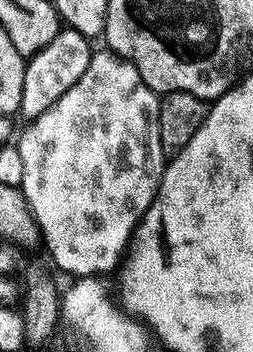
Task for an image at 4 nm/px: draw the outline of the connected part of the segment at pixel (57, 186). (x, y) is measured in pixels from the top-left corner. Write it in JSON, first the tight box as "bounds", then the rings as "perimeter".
{"bounds":[16,51,168,277],"perimeter":[[[103,51],[95,52],[88,63],[88,71],[60,95],[60,99],[40,117],[33,118],[30,125],[22,133],[22,138],[16,141],[16,146],[20,151],[20,156],[24,161],[24,177],[20,186],[23,195],[26,196],[30,210],[34,213],[34,221],[37,222],[41,238],[46,241],[46,247],[50,251],[50,257],[66,273],[71,273],[70,277],[98,277],[104,273],[117,270],[120,262],[130,244],[130,238],[134,236],[134,228],[142,220],[143,215],[148,211],[152,199],[156,195],[158,185],[162,182],[162,172],[168,164],[167,150],[162,147],[160,139],[160,123],[158,122],[158,102],[159,94],[156,94],[147,87],[144,79],[140,79],[140,71],[131,61],[126,61],[119,57],[117,53]]]}

